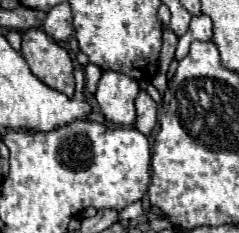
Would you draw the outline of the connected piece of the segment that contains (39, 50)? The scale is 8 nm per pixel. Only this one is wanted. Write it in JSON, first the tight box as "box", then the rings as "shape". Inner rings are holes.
{"box":[22,28,74,98],"shape":[[[32,28],[22,38],[22,56],[38,80],[68,98],[74,96],[74,68],[66,48],[56,44],[42,30]]]}

